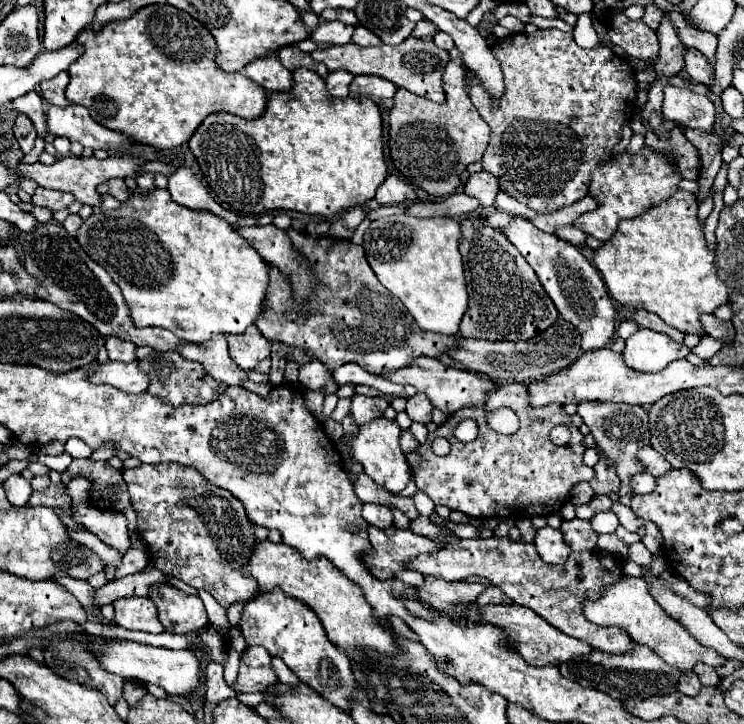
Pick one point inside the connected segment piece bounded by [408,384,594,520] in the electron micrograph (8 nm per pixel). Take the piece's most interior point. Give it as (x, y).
(522, 475)

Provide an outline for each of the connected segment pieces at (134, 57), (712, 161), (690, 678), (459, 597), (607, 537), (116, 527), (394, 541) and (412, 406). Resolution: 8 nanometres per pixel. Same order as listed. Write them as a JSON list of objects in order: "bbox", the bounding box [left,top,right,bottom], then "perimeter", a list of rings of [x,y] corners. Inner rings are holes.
[{"bbox":[66,4,266,150],"perimeter":[[[152,4],[148,8],[142,8],[136,12],[136,16],[128,20],[118,20],[112,24],[106,24],[96,36],[92,32],[84,30],[78,36],[80,44],[84,44],[84,56],[72,64],[70,72],[70,84],[66,88],[66,98],[72,104],[80,104],[88,108],[90,116],[110,128],[124,132],[132,136],[140,144],[150,144],[158,150],[172,150],[182,146],[190,140],[190,136],[196,132],[196,128],[204,122],[208,114],[214,112],[230,112],[246,120],[260,118],[266,110],[266,90],[246,78],[240,72],[224,72],[218,68],[220,50],[210,55],[216,48],[214,36],[204,28],[198,20],[194,20],[190,14],[170,6],[170,4]],[[194,36],[200,36],[202,42],[202,60],[188,62],[190,58],[198,58],[194,54]]]},{"bbox":[684,130,722,202],"perimeter":[[[686,130],[684,134],[692,144],[694,148],[698,150],[698,156],[700,156],[700,174],[698,174],[698,192],[696,192],[696,198],[698,202],[702,202],[708,194],[710,194],[710,188],[712,188],[712,182],[722,166],[722,156],[720,156],[720,144],[718,144],[718,138],[712,134],[712,132],[692,132],[692,130]]]},{"bbox":[678,672,702,696],"perimeter":[[[684,672],[678,680],[678,690],[686,696],[696,696],[696,692],[700,692],[700,688],[702,688],[702,684],[694,672]]]},{"bbox":[416,576,484,610],"perimeter":[[[424,576],[424,582],[416,586],[420,600],[436,606],[438,610],[448,610],[452,604],[472,604],[476,596],[484,592],[484,586],[470,584],[466,580],[446,582],[436,576]]]},{"bbox":[598,534,628,558],"perimeter":[[[602,534],[598,538],[598,548],[604,552],[604,554],[618,554],[620,558],[628,558],[628,544],[624,544],[616,534]]]},{"bbox":[66,476,130,554],"perimeter":[[[74,476],[66,484],[66,494],[72,498],[72,520],[92,534],[96,534],[102,542],[110,544],[118,552],[126,554],[130,550],[126,518],[116,510],[102,510],[92,506],[90,482],[82,476]]]},{"bbox":[364,526,442,580],"perimeter":[[[368,526],[368,540],[372,548],[364,554],[364,564],[378,580],[392,578],[394,572],[404,568],[406,560],[412,560],[422,552],[436,552],[442,548],[442,544],[436,544],[426,536],[394,526],[386,530]]]},{"bbox":[406,394,432,424],"perimeter":[[[414,394],[412,398],[408,398],[408,406],[406,406],[406,414],[420,424],[428,424],[432,418],[432,404],[424,394]]]}]

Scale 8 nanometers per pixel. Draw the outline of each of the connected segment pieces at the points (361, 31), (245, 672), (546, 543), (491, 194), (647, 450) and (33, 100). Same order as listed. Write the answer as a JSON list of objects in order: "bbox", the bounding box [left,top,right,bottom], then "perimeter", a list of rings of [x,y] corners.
[{"bbox":[352,26,382,46],"perimeter":[[[358,26],[354,30],[352,42],[358,44],[358,46],[378,46],[378,44],[382,44],[382,40],[376,34],[372,34],[368,28],[364,28],[364,26]]]},{"bbox":[230,662,276,692],"perimeter":[[[240,662],[240,672],[236,682],[230,686],[234,692],[262,692],[268,684],[274,684],[276,674],[272,666],[262,666],[262,668],[252,668]]]},{"bbox":[534,526,572,564],"perimeter":[[[544,526],[536,532],[534,544],[536,544],[542,560],[548,564],[564,564],[572,552],[570,546],[564,542],[562,532],[556,528],[550,528],[550,526]]]},{"bbox":[464,170,498,206],"perimeter":[[[486,170],[476,172],[468,178],[468,182],[464,186],[464,192],[472,198],[478,198],[482,206],[492,206],[494,198],[496,198],[496,192],[498,192],[498,180]]]},{"bbox":[636,446,672,476],"perimeter":[[[644,446],[644,448],[640,448],[640,452],[636,454],[636,460],[644,466],[644,472],[646,474],[650,474],[650,476],[662,476],[664,472],[668,472],[672,466],[656,452],[656,450],[652,450],[650,446]]]},{"bbox":[12,92,46,136],"perimeter":[[[28,92],[28,94],[20,96],[20,98],[16,98],[12,104],[14,104],[14,108],[16,108],[20,114],[26,114],[26,116],[34,122],[38,136],[46,136],[44,100],[40,98],[38,92]]]}]

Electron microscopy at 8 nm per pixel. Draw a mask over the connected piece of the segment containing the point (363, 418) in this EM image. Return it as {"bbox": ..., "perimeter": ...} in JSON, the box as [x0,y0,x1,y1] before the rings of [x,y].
{"bbox":[352,396,388,424],"perimeter":[[[354,396],[352,398],[352,416],[356,420],[356,424],[366,424],[374,418],[380,418],[384,414],[384,410],[388,408],[388,400],[382,396],[370,398],[370,396]]]}

